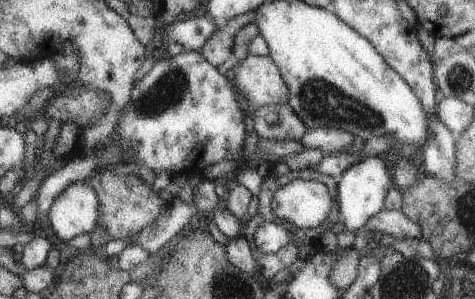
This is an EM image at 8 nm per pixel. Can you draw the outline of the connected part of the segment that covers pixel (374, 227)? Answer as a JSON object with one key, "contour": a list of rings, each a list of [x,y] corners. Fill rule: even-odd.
{"contour":[[[382,209],[372,216],[364,226],[365,230],[378,231],[394,238],[422,238],[422,228],[408,218],[401,210]]]}

